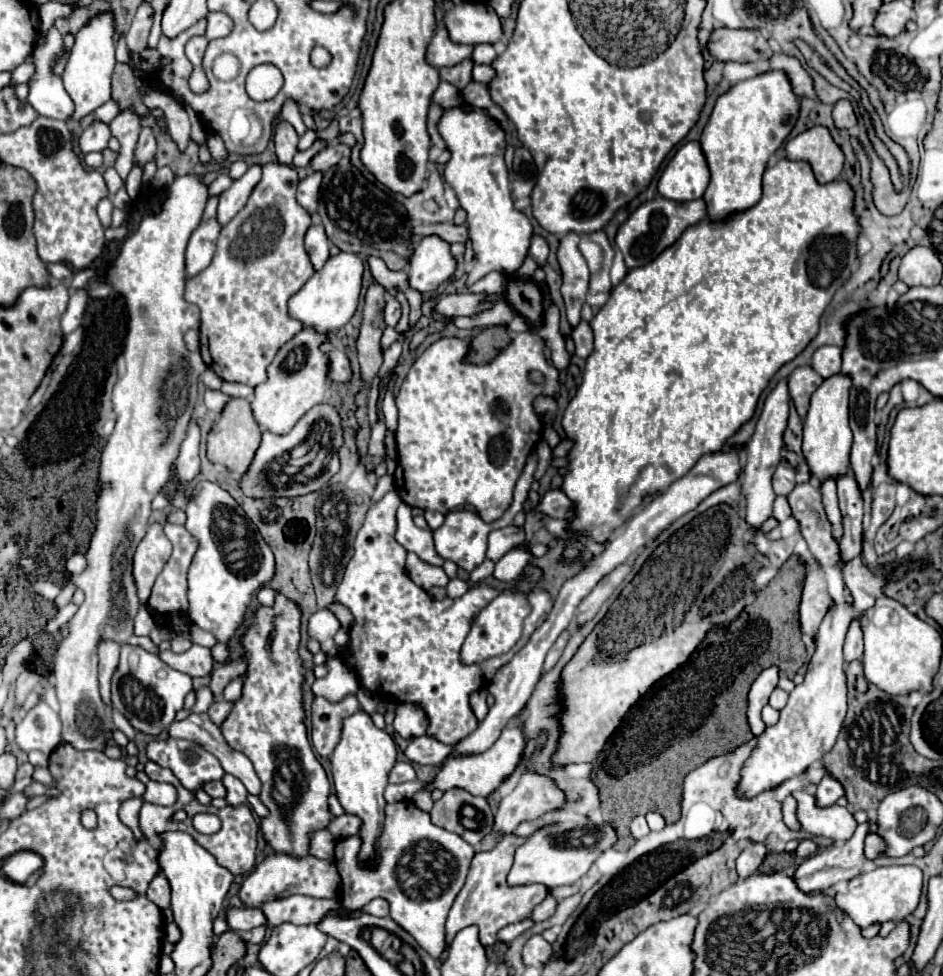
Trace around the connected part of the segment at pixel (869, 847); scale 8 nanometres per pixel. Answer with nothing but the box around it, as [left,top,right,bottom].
[864,818,886,860]

